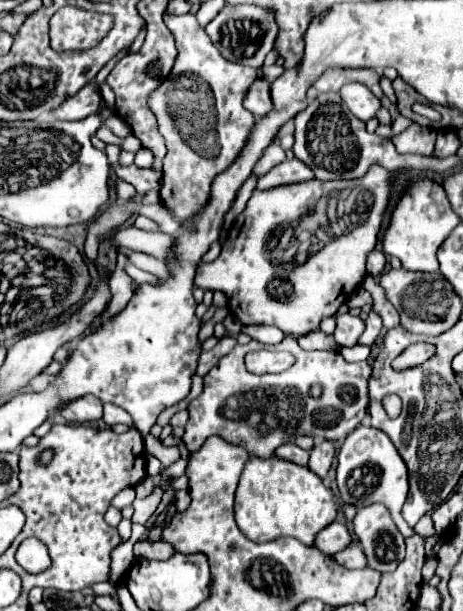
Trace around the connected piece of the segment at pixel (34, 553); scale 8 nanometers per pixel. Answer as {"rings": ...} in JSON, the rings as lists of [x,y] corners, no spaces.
{"rings":[[[38,539],[22,541],[18,551],[16,551],[16,561],[28,573],[42,573],[42,571],[46,571],[52,565],[46,545],[40,543]]]}

